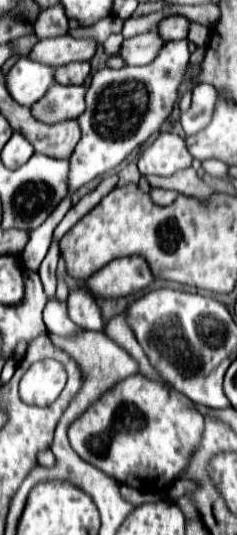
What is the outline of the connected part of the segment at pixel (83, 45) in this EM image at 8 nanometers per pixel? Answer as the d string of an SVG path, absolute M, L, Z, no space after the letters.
M60 35L38 41L30 57L36 61L44 61L46 65L60 67L72 61L90 61L96 55L98 47L100 43L94 37L74 39L70 35Z

